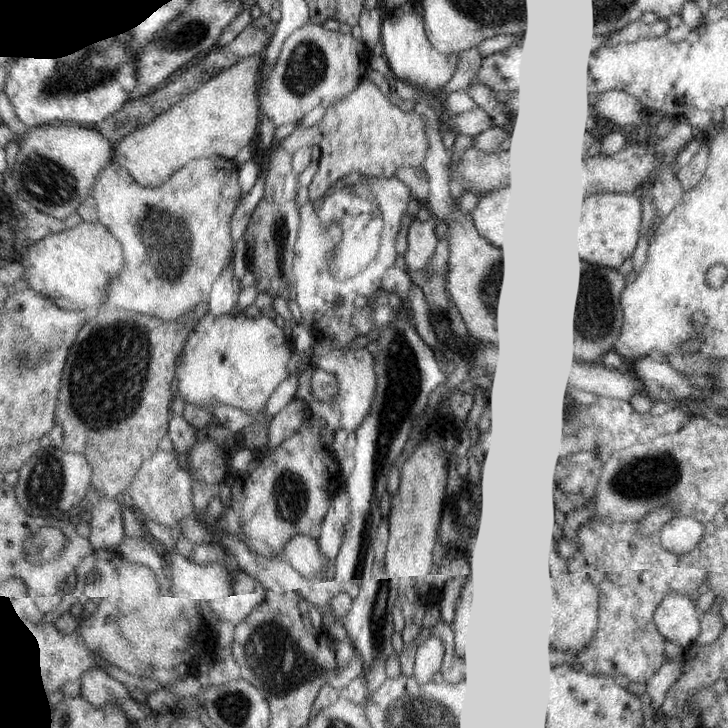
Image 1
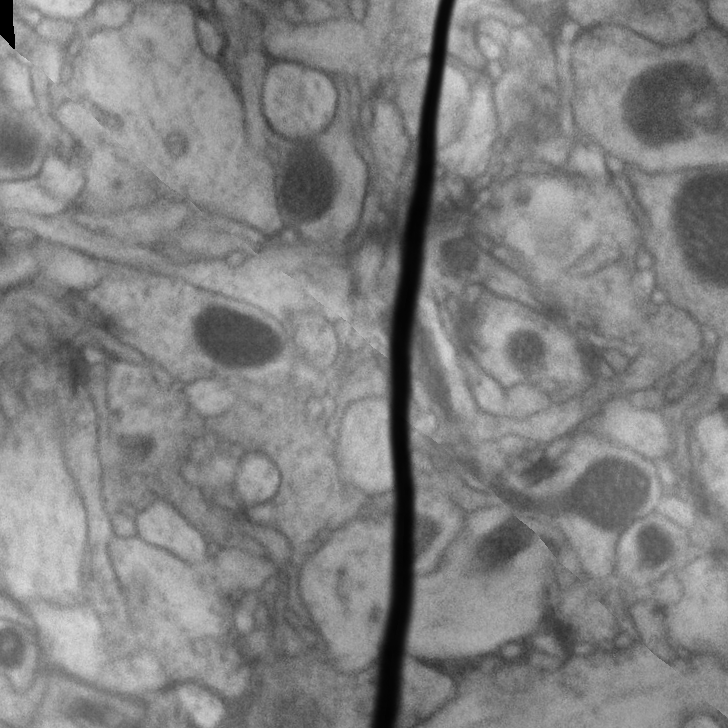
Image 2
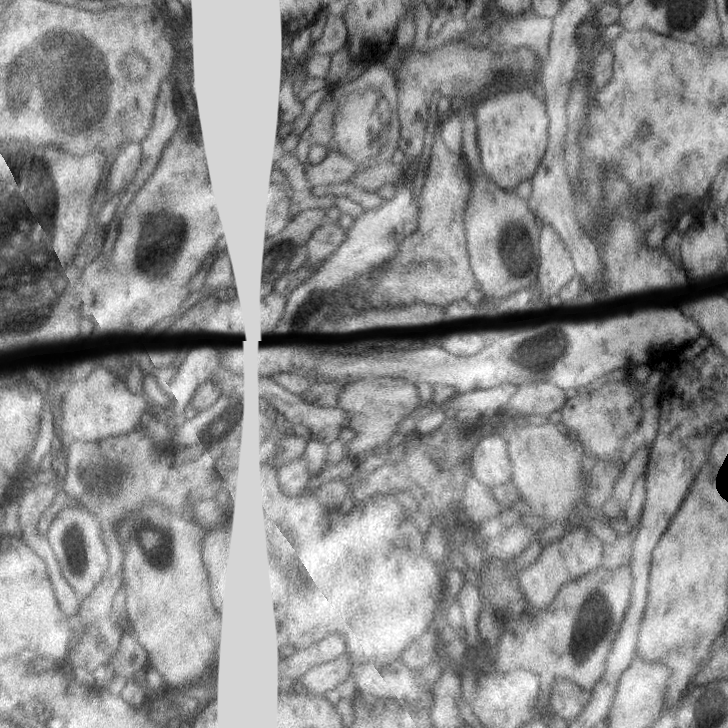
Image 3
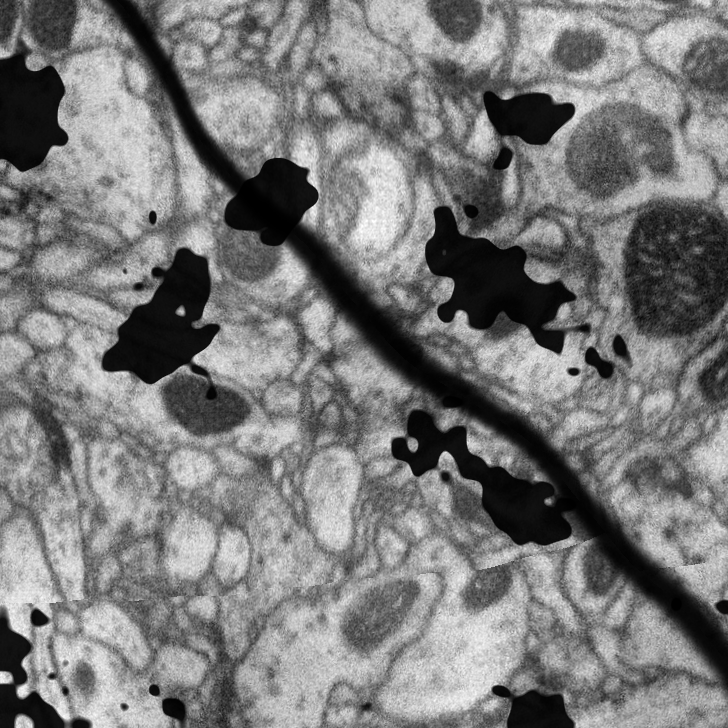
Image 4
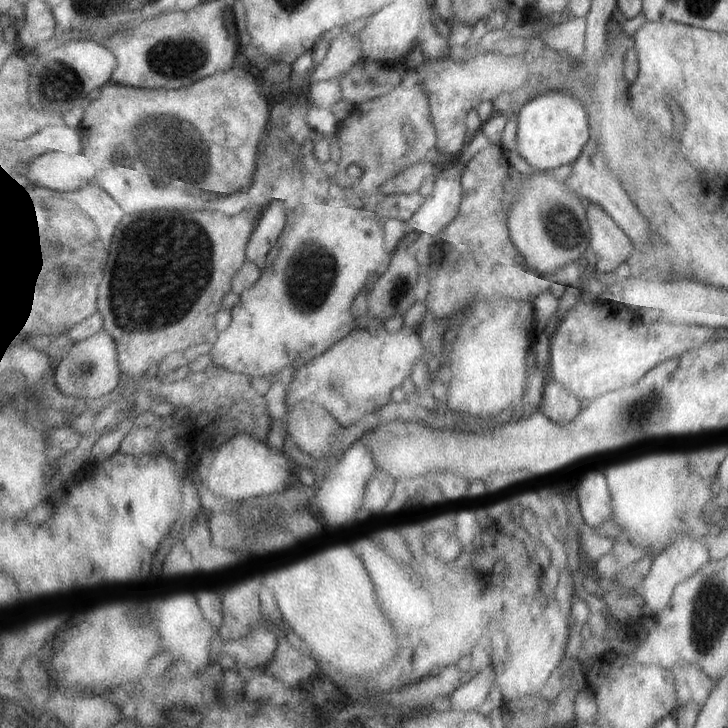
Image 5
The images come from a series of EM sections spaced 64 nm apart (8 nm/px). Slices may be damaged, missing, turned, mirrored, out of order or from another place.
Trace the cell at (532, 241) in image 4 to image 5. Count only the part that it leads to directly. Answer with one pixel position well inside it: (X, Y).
(270, 232)

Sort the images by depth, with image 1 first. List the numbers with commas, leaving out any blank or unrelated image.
1, 2, 4, 3, 5

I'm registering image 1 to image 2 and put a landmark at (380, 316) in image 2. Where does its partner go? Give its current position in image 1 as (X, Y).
(463, 424)

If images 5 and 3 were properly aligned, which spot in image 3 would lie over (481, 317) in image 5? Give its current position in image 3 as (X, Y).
(375, 305)

